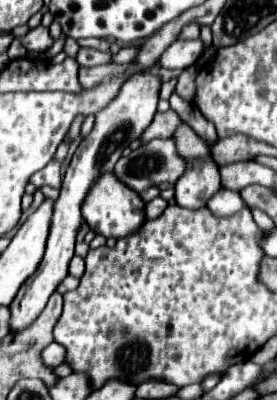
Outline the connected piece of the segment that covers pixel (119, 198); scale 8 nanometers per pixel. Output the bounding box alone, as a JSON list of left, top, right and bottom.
[82,172,146,238]

